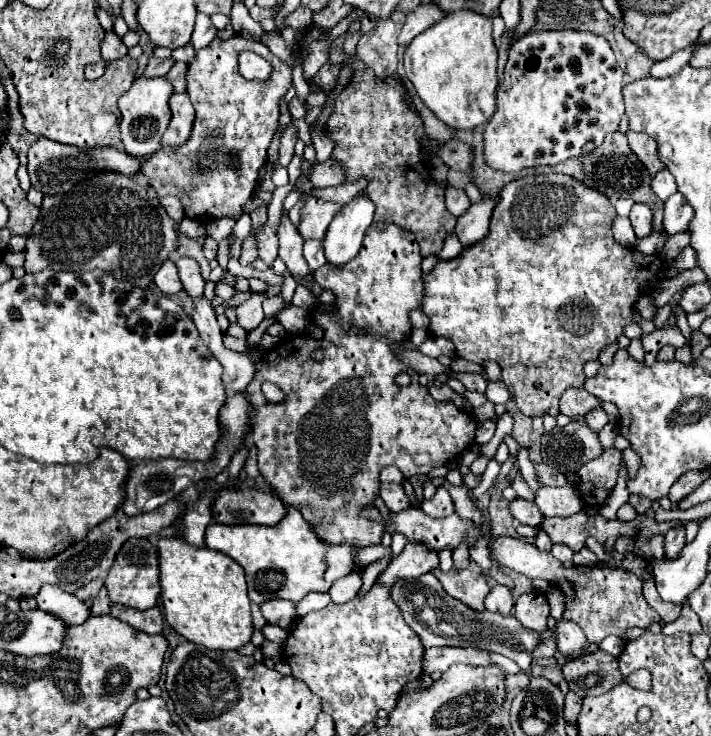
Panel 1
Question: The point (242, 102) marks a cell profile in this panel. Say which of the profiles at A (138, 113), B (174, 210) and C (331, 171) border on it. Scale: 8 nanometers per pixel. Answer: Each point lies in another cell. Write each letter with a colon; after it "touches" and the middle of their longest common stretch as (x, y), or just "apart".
A: touches (153, 153)
B: touches (177, 198)
C: apart

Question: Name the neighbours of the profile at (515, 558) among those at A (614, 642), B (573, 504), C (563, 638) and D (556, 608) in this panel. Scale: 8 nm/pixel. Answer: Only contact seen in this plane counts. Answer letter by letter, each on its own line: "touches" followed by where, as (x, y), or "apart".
A: touches (611, 634)
B: apart
C: touches (579, 628)
D: touches (564, 599)

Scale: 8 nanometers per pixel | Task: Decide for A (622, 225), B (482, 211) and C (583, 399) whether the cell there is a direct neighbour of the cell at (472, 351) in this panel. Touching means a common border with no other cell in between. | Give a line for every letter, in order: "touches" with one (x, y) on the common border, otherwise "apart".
A: touches (615, 238)
B: touches (487, 228)
C: touches (563, 393)

